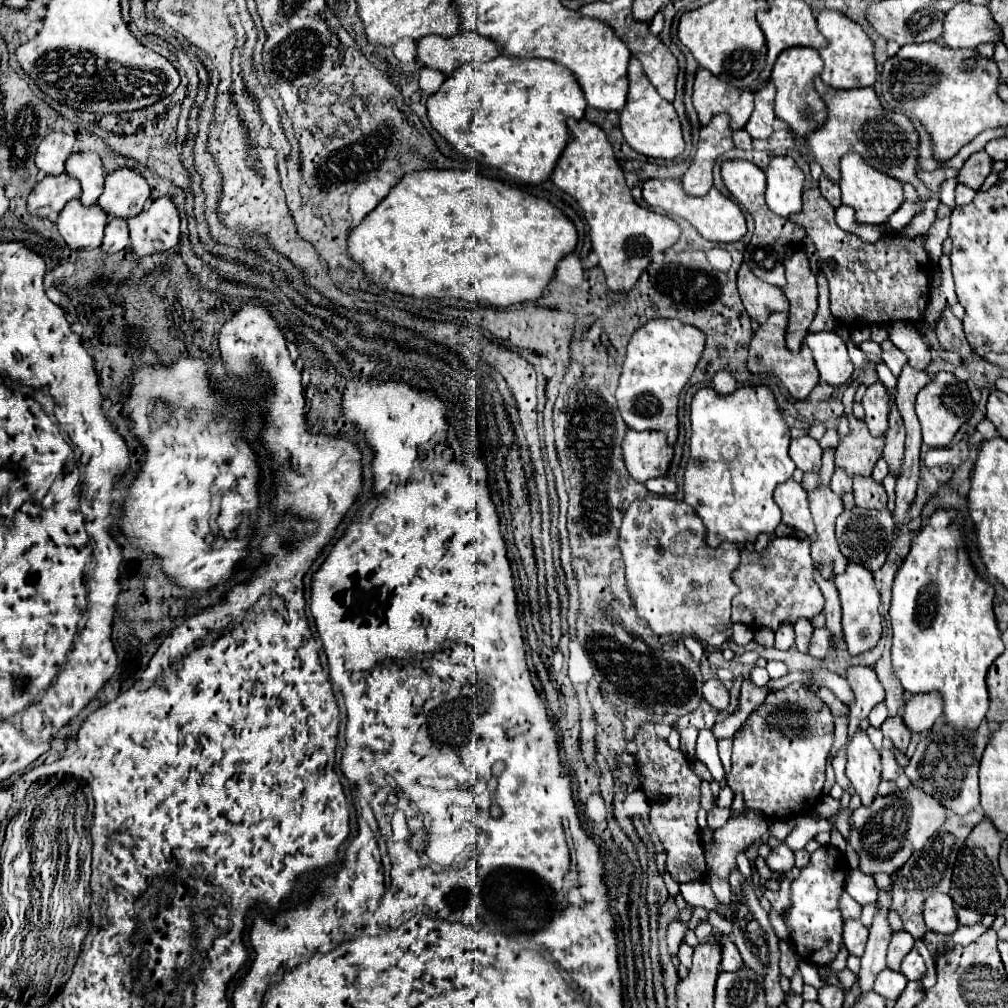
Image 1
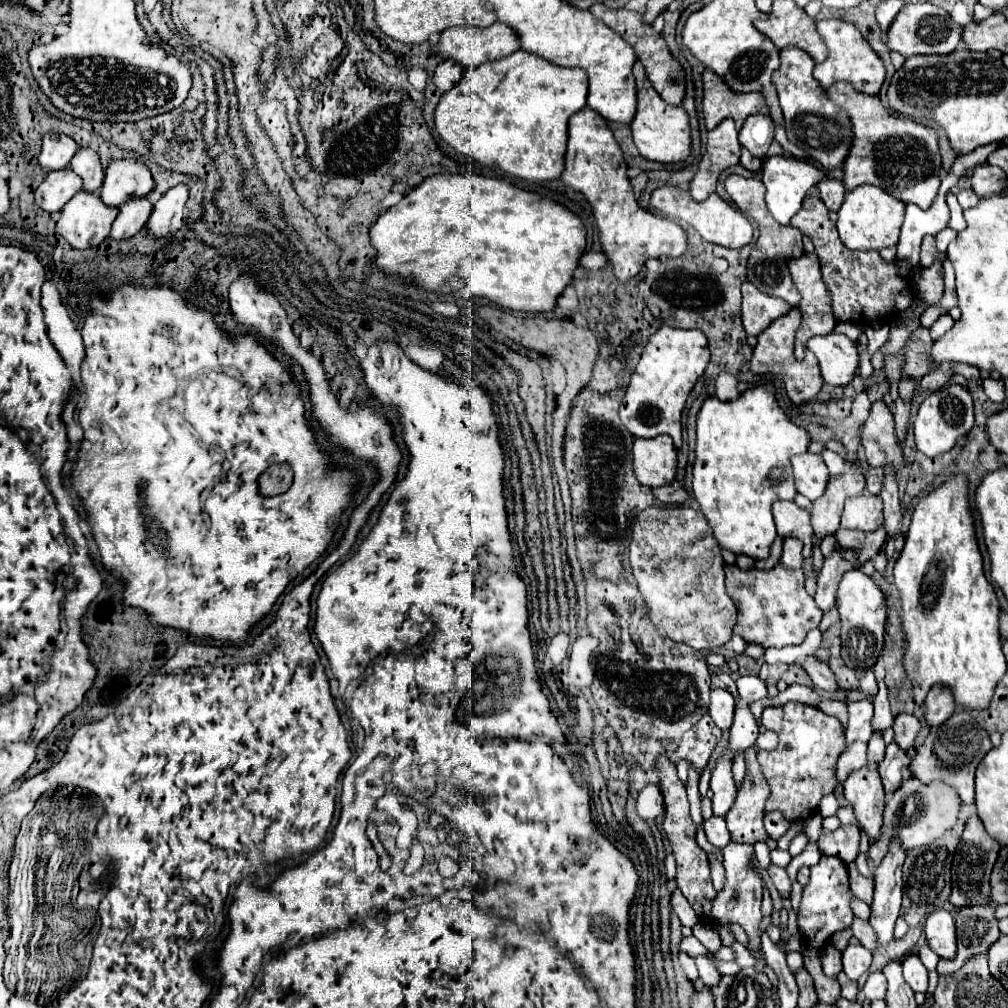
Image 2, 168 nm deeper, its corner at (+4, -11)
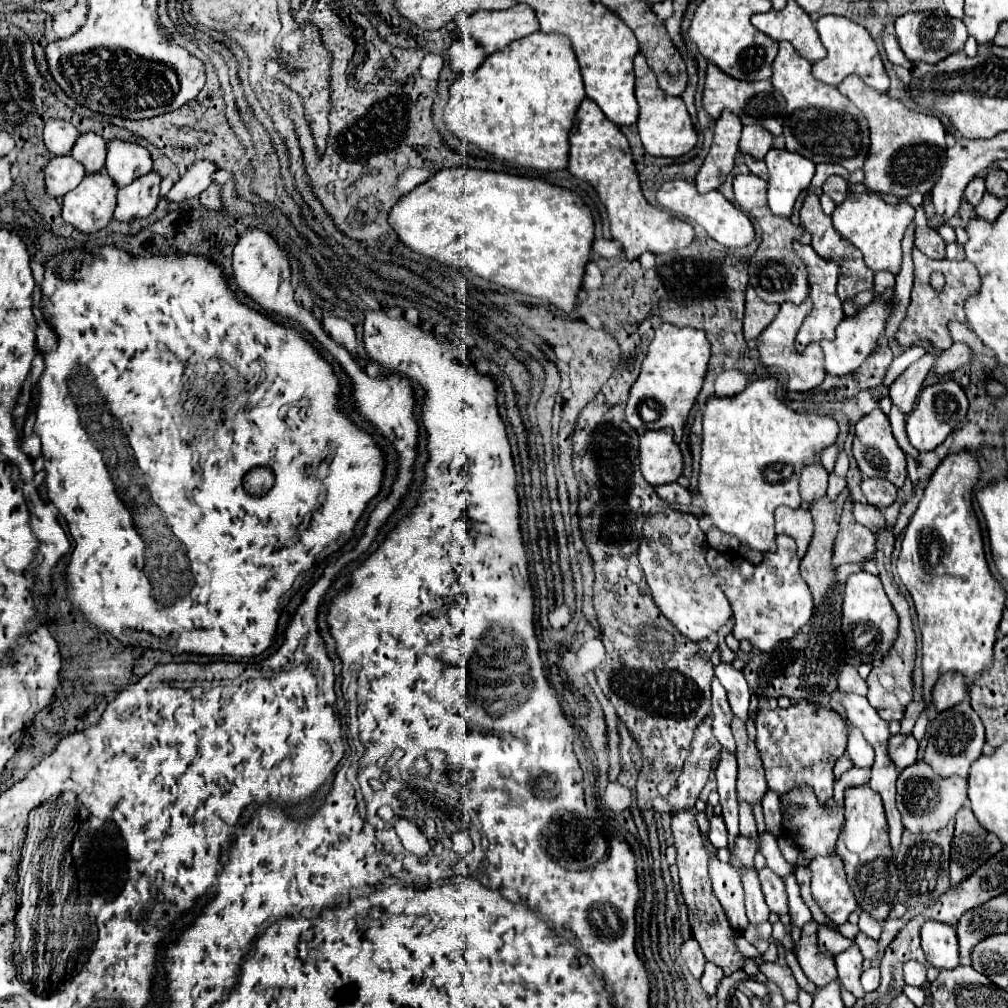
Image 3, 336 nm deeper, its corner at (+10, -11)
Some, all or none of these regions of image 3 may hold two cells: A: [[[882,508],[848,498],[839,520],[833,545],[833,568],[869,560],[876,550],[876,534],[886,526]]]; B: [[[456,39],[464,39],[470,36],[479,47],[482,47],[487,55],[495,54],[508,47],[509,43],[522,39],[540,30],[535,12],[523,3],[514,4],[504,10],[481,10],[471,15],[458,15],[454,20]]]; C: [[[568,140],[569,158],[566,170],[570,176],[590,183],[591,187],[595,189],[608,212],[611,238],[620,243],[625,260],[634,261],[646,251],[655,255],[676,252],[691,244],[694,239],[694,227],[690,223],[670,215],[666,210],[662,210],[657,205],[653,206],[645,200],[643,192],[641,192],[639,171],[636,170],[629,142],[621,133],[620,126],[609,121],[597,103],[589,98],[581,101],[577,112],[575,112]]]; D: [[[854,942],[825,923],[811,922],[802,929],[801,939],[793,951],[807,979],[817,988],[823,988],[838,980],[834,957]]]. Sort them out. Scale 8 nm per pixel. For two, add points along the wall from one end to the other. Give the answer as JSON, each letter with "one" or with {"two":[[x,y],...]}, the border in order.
{"A":{"two":[[852,501],[851,513],[854,519],[875,534]]},"B":"one","C":"one","D":{"two":[[818,924],[815,933],[819,950],[833,958]]}}

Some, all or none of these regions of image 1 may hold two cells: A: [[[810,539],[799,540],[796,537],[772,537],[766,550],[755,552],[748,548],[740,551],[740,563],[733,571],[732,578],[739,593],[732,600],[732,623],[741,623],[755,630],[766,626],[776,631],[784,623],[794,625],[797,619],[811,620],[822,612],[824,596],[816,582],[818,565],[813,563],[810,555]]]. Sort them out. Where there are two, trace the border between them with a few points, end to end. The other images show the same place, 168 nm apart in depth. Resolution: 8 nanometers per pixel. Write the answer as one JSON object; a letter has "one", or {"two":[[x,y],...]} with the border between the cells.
{"A":"one"}

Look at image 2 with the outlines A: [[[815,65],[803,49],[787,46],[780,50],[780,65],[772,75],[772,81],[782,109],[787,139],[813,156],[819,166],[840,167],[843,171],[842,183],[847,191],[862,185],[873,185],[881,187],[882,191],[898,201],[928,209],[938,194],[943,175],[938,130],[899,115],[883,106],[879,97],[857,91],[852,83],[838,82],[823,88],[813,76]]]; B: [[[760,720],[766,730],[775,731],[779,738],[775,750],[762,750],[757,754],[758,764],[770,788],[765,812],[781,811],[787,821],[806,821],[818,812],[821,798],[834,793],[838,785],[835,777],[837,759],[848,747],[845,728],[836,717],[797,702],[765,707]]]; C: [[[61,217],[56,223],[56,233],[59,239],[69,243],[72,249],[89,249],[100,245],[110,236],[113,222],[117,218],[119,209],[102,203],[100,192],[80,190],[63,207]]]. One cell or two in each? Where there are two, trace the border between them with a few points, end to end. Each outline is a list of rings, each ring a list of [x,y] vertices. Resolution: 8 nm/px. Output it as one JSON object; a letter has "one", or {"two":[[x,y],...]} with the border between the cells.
{"A":{"two":[[826,89],[826,95],[848,115],[849,123],[852,126],[852,143],[840,167]]},"B":"one","C":"one"}

